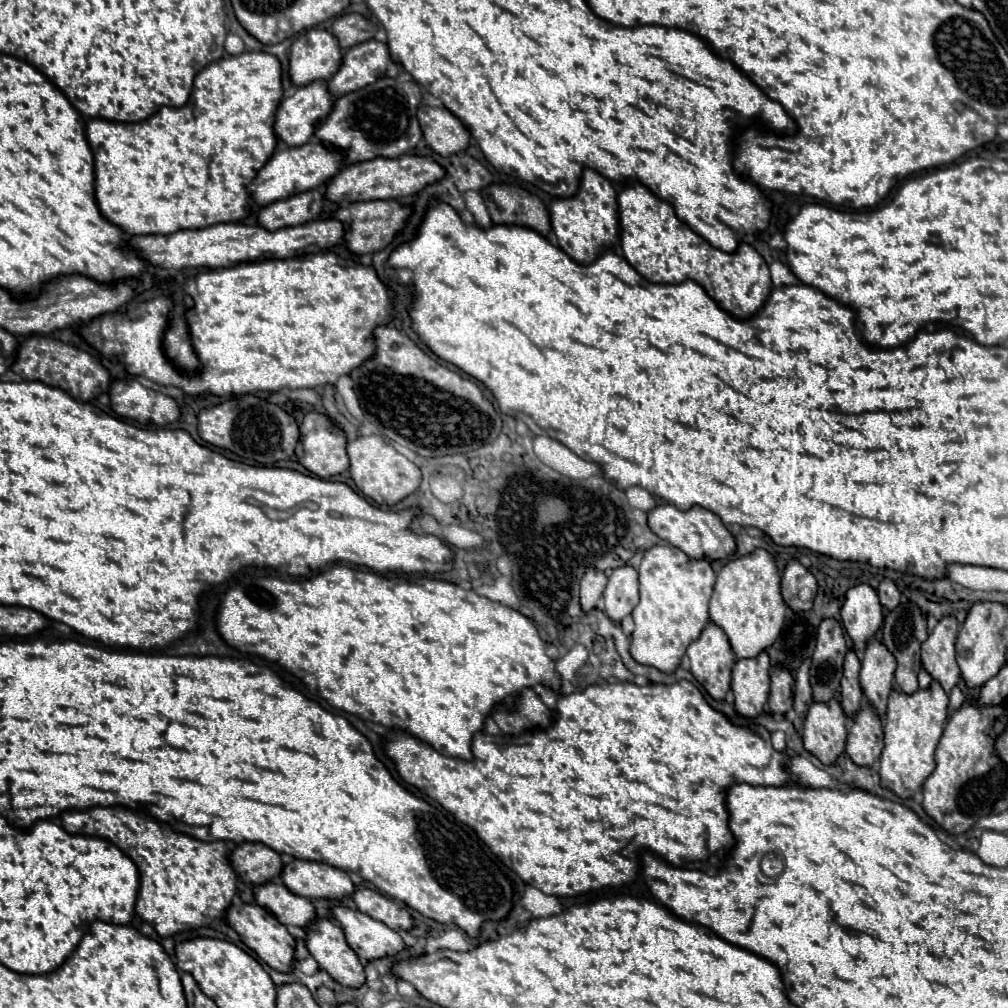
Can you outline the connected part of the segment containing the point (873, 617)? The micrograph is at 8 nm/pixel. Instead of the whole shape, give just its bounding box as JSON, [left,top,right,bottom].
[842,585,882,651]

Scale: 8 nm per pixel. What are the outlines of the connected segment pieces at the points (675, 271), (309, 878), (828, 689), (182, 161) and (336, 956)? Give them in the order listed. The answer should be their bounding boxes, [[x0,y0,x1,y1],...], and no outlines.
[[618,183,772,319],[282,859,354,899],[810,619,848,703],[86,51,284,237],[306,919,364,987]]

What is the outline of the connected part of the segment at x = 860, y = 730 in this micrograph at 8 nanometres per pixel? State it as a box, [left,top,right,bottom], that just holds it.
[846,703,884,767]

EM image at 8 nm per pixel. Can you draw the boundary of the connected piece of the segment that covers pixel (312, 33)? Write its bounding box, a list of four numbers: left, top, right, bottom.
[290,29,342,85]

